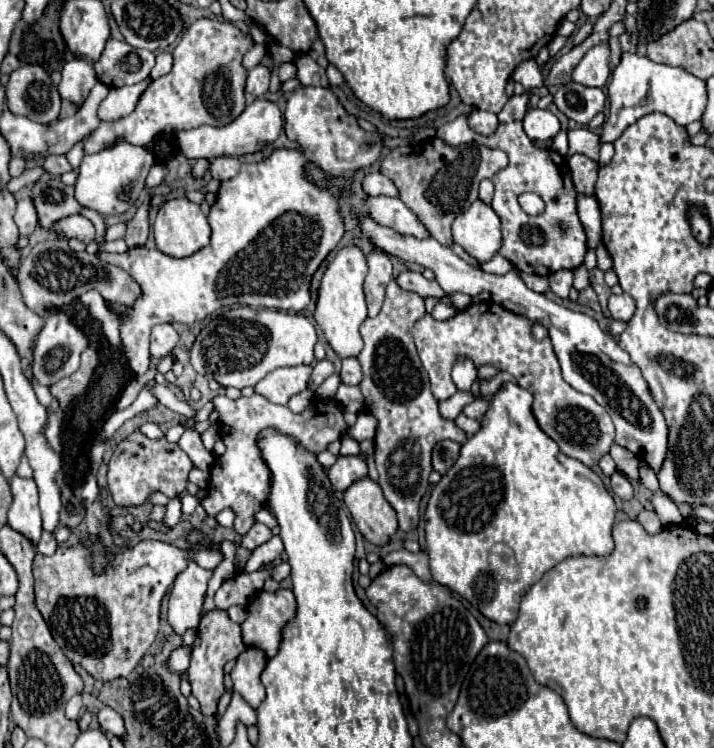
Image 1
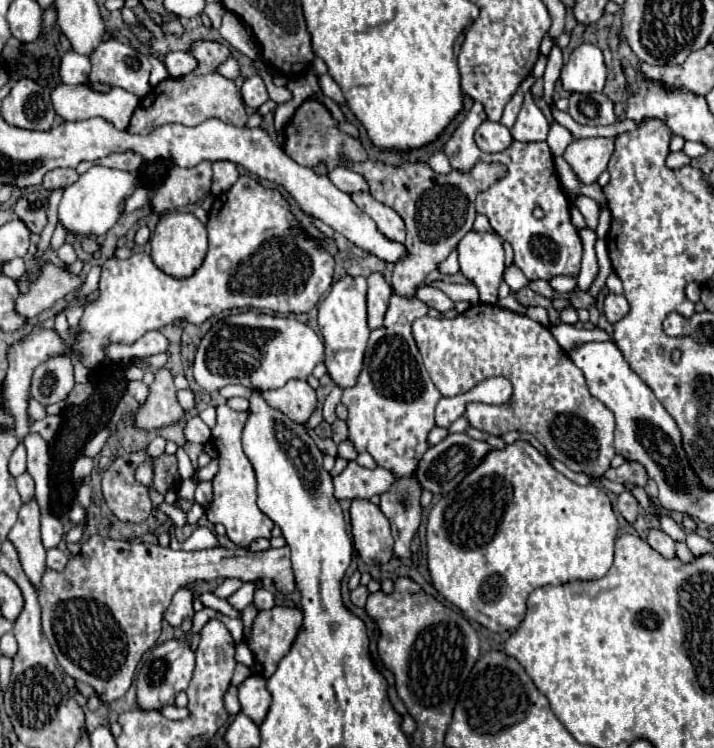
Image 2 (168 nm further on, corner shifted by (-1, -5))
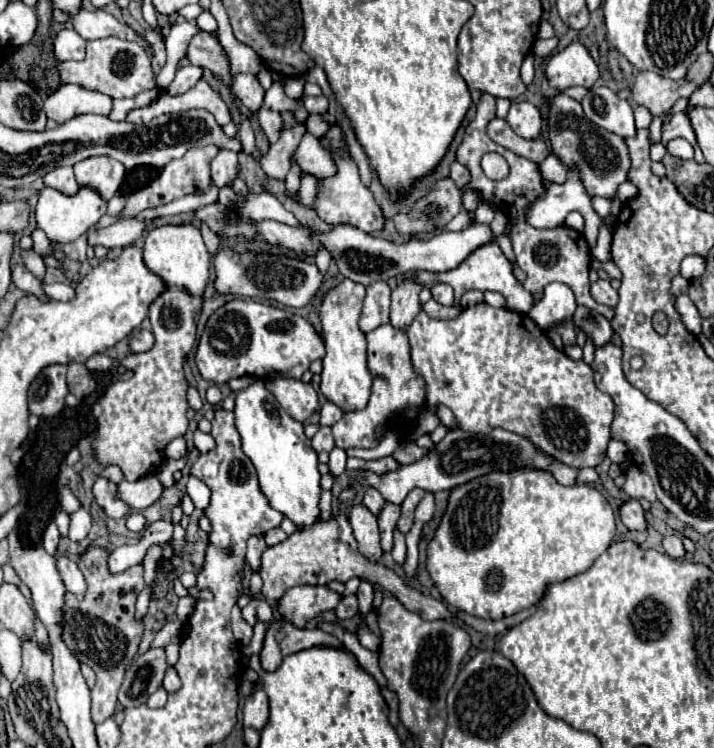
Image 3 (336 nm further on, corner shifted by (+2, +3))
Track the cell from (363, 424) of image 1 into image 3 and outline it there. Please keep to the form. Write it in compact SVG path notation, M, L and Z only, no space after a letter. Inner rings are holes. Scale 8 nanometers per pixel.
M333 447L331 453L329 453L329 471L339 477L343 471L345 471L345 461L347 461L347 455L343 449L339 447Z

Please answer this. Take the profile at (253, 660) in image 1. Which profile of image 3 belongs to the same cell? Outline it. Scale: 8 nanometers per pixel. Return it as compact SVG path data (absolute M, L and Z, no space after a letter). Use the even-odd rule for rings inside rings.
M255 691L251 697L245 699L243 705L243 723L245 727L253 727L261 731L269 719L269 701L265 691Z

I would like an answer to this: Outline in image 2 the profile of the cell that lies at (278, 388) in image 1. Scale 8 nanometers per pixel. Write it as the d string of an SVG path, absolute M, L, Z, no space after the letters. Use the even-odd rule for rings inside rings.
M288 381L284 387L274 391L264 391L262 397L270 407L280 409L296 423L306 423L316 409L316 393L306 381Z

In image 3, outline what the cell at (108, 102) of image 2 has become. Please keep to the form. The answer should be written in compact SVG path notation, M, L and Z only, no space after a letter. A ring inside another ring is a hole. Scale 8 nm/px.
M75 83L59 85L59 89L45 99L45 115L49 119L55 119L57 123L63 123L69 117L81 113L109 115L111 109L113 109L113 97L99 91L85 89Z

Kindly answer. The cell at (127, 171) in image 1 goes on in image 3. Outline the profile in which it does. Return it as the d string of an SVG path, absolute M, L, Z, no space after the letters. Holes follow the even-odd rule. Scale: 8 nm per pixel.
M43 187L39 193L39 203L35 207L37 227L47 233L53 243L69 243L87 233L97 221L107 213L107 201L93 187L79 187L75 195L65 195L53 187Z

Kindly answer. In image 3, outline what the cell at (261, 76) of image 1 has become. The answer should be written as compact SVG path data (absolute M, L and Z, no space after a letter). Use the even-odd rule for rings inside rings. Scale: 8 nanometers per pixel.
M235 75L233 77L233 93L251 113L257 113L259 107L263 105L265 89L261 87L261 83L255 75Z

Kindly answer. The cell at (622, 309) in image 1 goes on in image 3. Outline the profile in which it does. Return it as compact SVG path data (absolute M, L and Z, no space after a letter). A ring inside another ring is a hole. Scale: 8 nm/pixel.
M599 279L597 283L591 285L591 295L597 303L603 303L611 309L619 303L619 293L609 285L609 281L603 281L603 279Z

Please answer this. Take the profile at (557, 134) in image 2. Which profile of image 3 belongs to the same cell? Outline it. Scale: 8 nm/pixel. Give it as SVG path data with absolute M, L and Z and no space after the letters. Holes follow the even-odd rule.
M551 153L551 155L539 165L539 169L541 169L541 175L543 175L545 181L563 183L565 177L567 177L567 169L563 167L561 159L559 159L555 153Z

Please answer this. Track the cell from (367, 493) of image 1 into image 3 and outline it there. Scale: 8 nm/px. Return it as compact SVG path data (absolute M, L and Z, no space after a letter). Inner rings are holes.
M359 503L359 505L351 505L349 523L363 557L367 557L373 563L379 561L383 549L381 549L381 533L379 533L377 517L363 503Z

